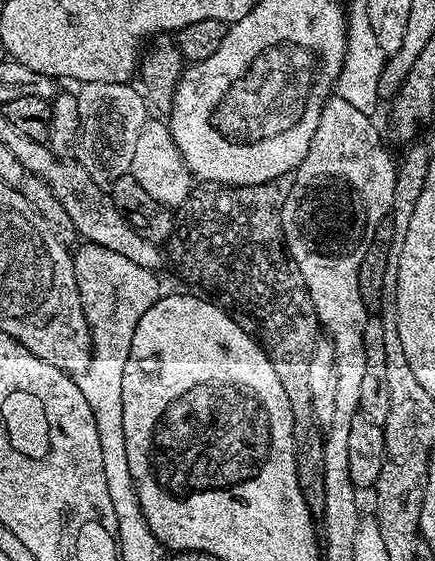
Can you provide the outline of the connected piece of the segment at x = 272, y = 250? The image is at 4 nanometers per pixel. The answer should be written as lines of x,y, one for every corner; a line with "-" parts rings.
290,173
252,186
196,189
191,197
185,200
185,204
178,207
169,249
172,264
185,277
228,294
237,305
244,306
259,321
259,326
263,329
262,341
265,343
265,349
270,354
273,368
285,388
285,396
289,396
289,408
293,408
299,487
312,515
319,516
325,508
324,435
316,423
313,412
313,391
309,389
309,364
313,360
313,348
321,337
321,327
305,280
291,261
287,243
283,240
283,209
285,200
289,200
289,192
293,192
294,183
294,173

